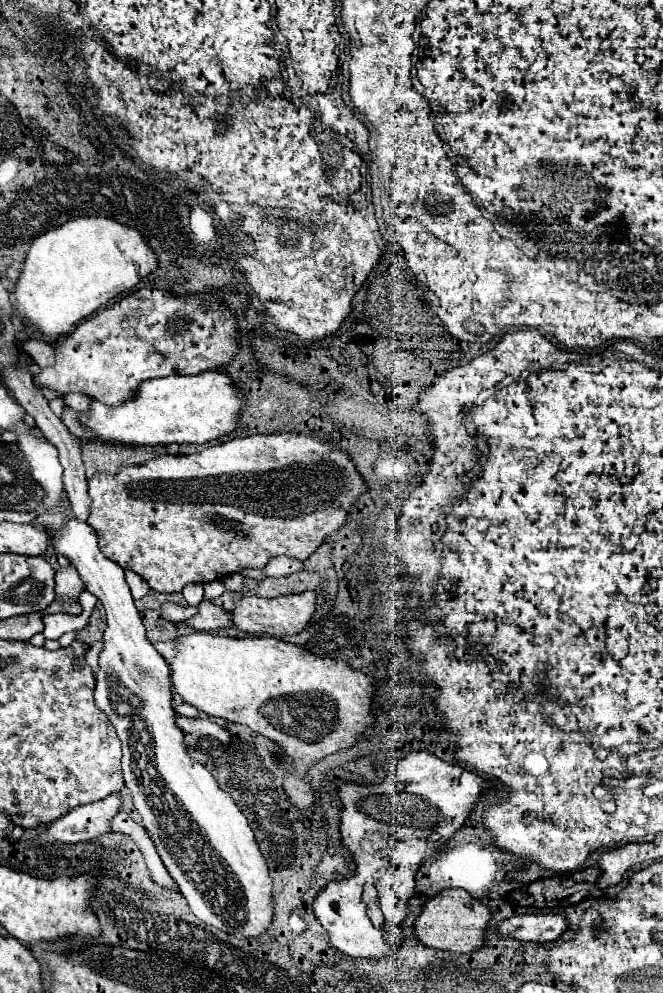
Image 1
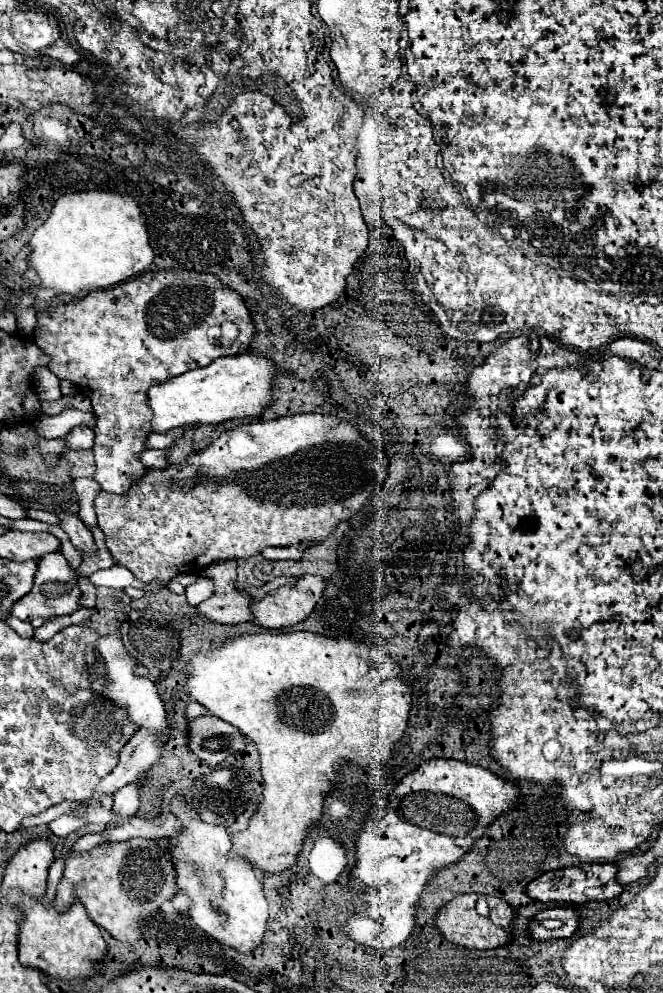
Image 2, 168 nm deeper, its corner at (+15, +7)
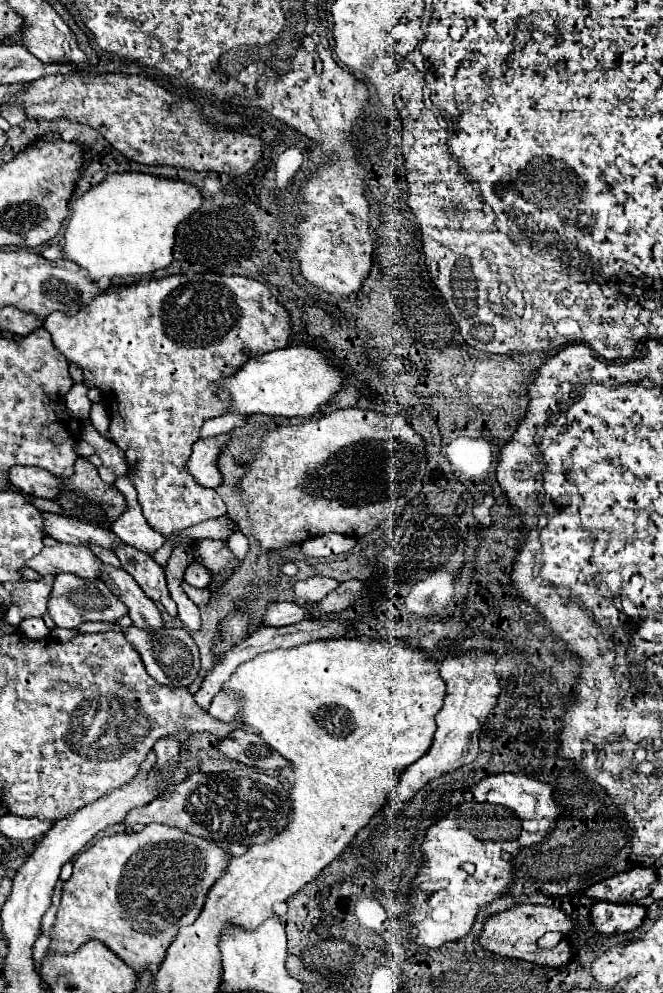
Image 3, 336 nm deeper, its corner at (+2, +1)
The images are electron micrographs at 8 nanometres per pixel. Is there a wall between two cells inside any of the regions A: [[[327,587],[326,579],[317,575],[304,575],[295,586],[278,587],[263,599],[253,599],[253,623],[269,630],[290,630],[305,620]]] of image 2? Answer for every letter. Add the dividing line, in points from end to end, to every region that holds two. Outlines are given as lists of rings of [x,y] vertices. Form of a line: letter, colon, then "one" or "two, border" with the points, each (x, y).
A: one

